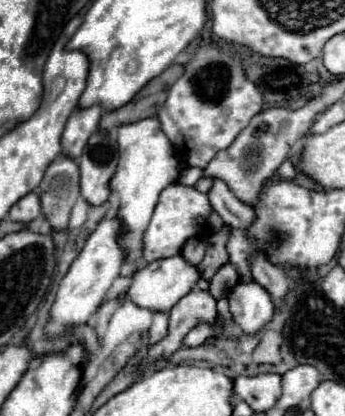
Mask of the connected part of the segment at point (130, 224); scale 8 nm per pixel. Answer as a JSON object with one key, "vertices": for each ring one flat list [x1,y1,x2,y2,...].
{"vertices":[[156,116,144,118,132,124,122,124,118,128,118,144,120,144,120,162,118,170,110,182,110,188,120,196,118,216,124,224,122,246,126,246,126,260,138,260,142,256,142,230,148,226,154,206,158,202,160,192,178,180,178,156,174,154,174,146,160,128]]}

